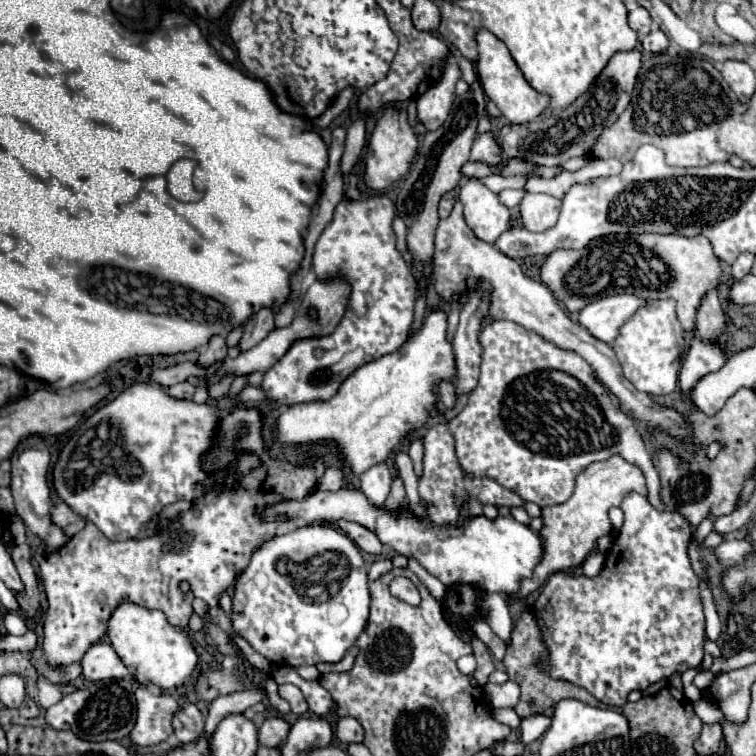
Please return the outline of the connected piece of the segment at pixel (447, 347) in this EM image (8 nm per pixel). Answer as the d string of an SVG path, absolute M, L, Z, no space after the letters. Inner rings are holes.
M432 310L419 332L415 332L397 352L357 368L345 384L341 384L341 392L337 392L333 400L285 408L277 418L277 438L291 446L315 440L335 442L341 446L341 452L355 474L363 474L373 464L385 462L415 428L425 424L429 412L435 410L433 386L439 384L439 380L453 382L455 378L453 346L447 342L445 330L446 313Z

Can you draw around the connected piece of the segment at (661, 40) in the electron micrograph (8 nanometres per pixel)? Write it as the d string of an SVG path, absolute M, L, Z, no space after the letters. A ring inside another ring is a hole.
M653 30L649 32L647 36L641 36L641 48L645 52L653 52L653 54L659 54L659 52L665 52L669 46L669 38L665 36L665 32L661 30Z

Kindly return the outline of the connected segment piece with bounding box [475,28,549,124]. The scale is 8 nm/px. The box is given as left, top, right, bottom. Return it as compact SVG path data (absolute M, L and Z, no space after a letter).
M481 28L477 30L475 34L475 40L477 40L477 50L479 50L479 60L477 60L477 76L481 80L481 86L487 94L489 100L493 100L497 104L497 108L501 110L501 114L513 122L513 124L525 124L525 122L531 122L531 120L537 120L543 110L547 108L549 104L549 96L545 94L539 94L535 92L527 80L523 78L521 70L517 68L515 60L511 58L507 46L497 38L493 36L493 32L489 32L487 28Z

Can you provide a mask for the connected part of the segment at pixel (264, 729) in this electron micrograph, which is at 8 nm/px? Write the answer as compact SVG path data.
M281 716L267 718L259 728L259 744L263 746L279 746L279 740L285 740L291 724Z

